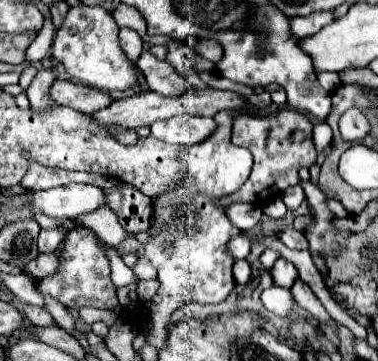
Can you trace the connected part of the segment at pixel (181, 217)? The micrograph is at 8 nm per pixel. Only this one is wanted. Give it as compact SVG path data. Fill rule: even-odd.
M221 110L219 114L215 114L215 122L217 122L215 134L199 146L191 146L187 152L183 150L181 160L185 162L187 174L189 174L187 184L179 184L179 186L153 198L151 226L145 232L147 240L141 242L141 254L157 268L157 272L159 272L157 278L161 282L161 288L167 290L169 296L179 294L181 288L185 288L191 292L191 298L197 290L197 300L211 300L211 304L219 304L235 288L235 280L231 274L235 260L233 260L231 252L227 250L227 244L231 238L239 236L241 230L231 224L231 220L225 214L225 208L219 206L217 200L221 200L227 194L233 194L237 188L241 188L245 184L245 180L251 174L251 152L231 144L231 120L233 120L233 116L235 114L229 110Z

